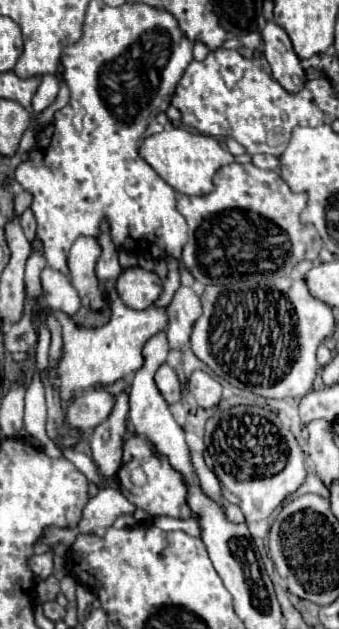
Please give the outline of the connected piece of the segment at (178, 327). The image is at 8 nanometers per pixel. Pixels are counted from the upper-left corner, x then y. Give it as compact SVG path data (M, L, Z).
M179 287L173 301L167 307L169 313L169 329L167 329L167 341L169 349L181 349L189 343L191 331L193 331L193 319L197 321L203 313L201 299L193 293L189 287Z

